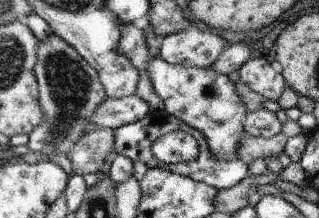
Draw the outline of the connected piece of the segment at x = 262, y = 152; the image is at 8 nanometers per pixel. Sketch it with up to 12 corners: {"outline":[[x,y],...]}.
{"outline":[[245,132],[239,157],[247,165],[256,160],[276,159],[288,138],[253,137]]}

